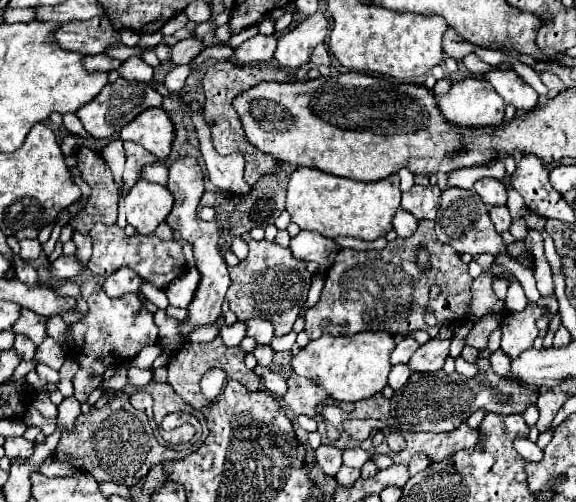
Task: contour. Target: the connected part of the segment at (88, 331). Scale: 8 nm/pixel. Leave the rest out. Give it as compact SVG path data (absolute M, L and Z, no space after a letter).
M87 280L81 284L83 298L87 300L89 314L69 326L69 336L73 338L71 356L81 364L73 386L75 386L75 398L83 404L87 402L89 394L99 386L103 380L103 372L109 366L121 364L125 360L131 360L141 352L141 348L149 344L157 344L157 326L153 322L153 314L145 310L139 294L125 294L117 300L105 296L101 284L97 280Z

